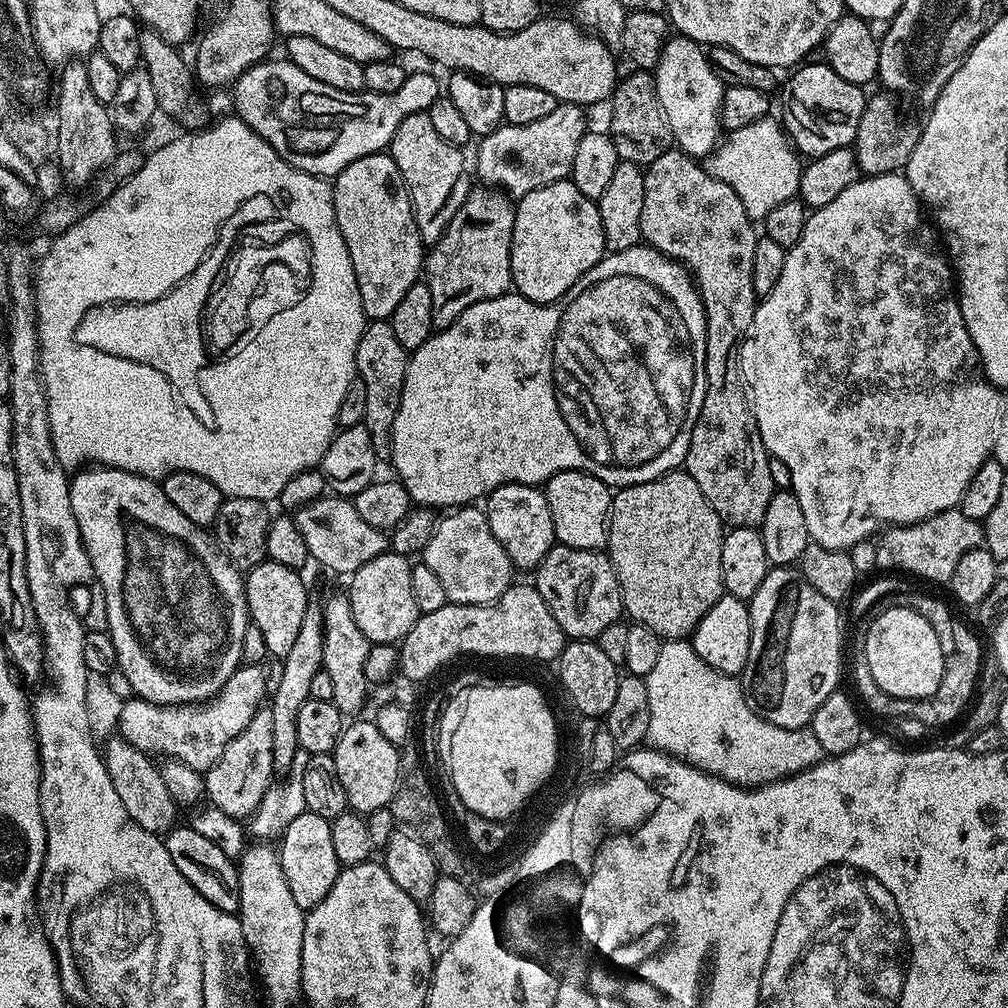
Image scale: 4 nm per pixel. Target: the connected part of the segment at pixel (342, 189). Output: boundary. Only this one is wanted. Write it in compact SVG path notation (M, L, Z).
M375 152L350 162L334 178L332 201L346 250L350 250L350 262L354 262L365 317L391 321L398 302L421 279L426 264L426 245L416 225L408 187L392 155Z

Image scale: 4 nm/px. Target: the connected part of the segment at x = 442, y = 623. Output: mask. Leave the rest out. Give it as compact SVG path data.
M513 583L492 604L447 604L442 610L434 610L420 615L414 626L404 635L398 645L398 670L408 672L409 676L435 677L436 671L447 660L455 656L464 656L469 652L472 656L521 656L524 660L559 661L560 652L564 648L566 637L562 626L558 626L558 618L550 614L550 606L542 602L542 594L531 583Z

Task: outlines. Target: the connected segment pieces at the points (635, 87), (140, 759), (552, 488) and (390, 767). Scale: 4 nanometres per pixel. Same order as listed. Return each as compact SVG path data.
M632 70L628 77L617 83L610 97L612 128L610 135L621 160L647 166L654 158L666 154L674 144L672 131L658 102L656 77L648 70Z
M113 734L102 744L102 755L106 770L110 774L110 782L114 782L114 790L118 790L122 806L126 806L126 814L130 814L130 818L134 818L134 822L138 822L142 830L166 834L177 827L178 805L170 790L166 790L166 782L162 782L157 761L149 753L130 746L130 742L126 742L123 736Z
M559 472L542 488L554 518L557 541L571 548L600 550L608 543L608 517L612 510L613 489L589 472Z
M364 718L353 719L345 727L330 755L348 799L348 808L353 812L367 814L391 805L400 781L401 751L386 739L375 722L371 719L360 719Z

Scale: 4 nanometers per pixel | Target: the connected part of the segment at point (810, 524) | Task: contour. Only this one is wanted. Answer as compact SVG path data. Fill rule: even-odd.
M891 172L881 176L864 176L854 181L850 186L846 186L846 190L842 190L842 194L838 194L838 198L833 198L830 202L826 202L826 206L815 209L809 215L806 226L802 230L802 238L798 238L798 242L794 242L794 246L786 251L786 262L782 265L782 275L779 276L778 282L774 282L774 290L770 290L770 294L766 294L757 303L754 310L754 318L750 322L743 340L740 341L738 349L740 379L744 381L744 393L748 399L750 410L754 414L754 422L758 426L758 434L762 438L764 448L769 456L779 458L781 462L786 462L786 470L790 470L792 475L792 487L790 490L798 498L798 506L802 506L802 515L806 518L806 530L808 531L809 541L818 546L826 546L826 550L843 552L852 548L858 542L875 537L875 532L878 531L877 533L879 533L885 526L917 524L934 514L957 507L962 494L966 494L974 474L978 474L978 466L985 464L992 455L994 438L996 437L998 422L1000 421L1000 401L1002 396L996 385L991 384L984 377L984 367L980 364L978 354L974 350L974 342L970 342L970 330L966 330L966 322L962 322L962 310L960 309L958 289L954 283L951 263L945 249L942 247L941 241L938 239L937 233L934 231L933 225L929 223L926 216L926 221L924 221L923 215L925 216L925 213L922 211L920 199L914 194L907 175L900 172Z

